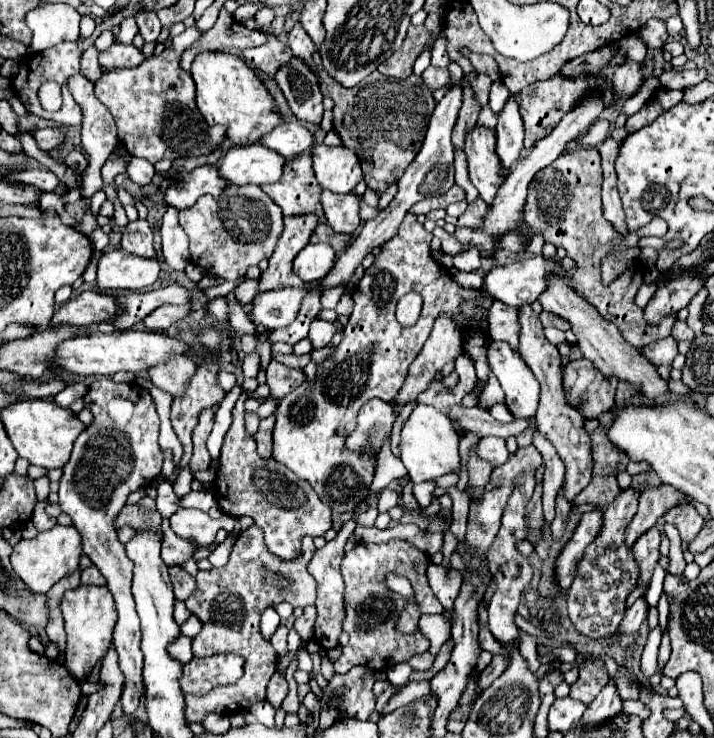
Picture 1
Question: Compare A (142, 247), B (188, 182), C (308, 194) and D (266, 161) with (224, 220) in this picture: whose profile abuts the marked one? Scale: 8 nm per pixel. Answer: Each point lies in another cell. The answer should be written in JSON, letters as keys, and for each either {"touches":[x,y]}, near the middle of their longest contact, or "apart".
{"A":"apart","B":{"touches":[206,194]},"C":{"touches":[272,200]},"D":{"touches":[245,184]}}

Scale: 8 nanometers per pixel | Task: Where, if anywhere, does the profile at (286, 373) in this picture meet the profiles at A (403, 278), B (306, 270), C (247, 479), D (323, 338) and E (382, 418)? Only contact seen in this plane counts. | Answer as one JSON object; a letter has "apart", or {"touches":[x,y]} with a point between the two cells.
{"A":{"touches":[292,390]},"B":"apart","C":"apart","D":"apart","E":"apart"}

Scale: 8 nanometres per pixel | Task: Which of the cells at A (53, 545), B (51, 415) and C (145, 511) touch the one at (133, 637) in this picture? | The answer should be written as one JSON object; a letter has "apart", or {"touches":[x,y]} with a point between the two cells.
{"A":{"touches":[81,536]},"B":{"touches":[73,446]},"C":{"touches":[118,515]}}

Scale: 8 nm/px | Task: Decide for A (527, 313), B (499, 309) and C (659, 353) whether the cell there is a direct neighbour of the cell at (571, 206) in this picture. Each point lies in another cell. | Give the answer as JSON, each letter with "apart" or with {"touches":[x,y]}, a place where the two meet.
{"A":"apart","B":"apart","C":{"touches":[655,340]}}

